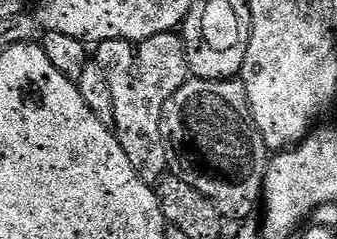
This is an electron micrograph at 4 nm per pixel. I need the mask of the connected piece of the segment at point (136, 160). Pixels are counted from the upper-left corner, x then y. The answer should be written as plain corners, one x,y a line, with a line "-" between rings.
178,33
158,34
144,42
109,40
98,43
94,61
98,62
105,80
109,80
109,93
113,96
113,133
121,144
121,152
129,156
133,172
141,180
158,184
168,173
165,144
161,140
161,112
173,96
188,82
187,57
182,37

